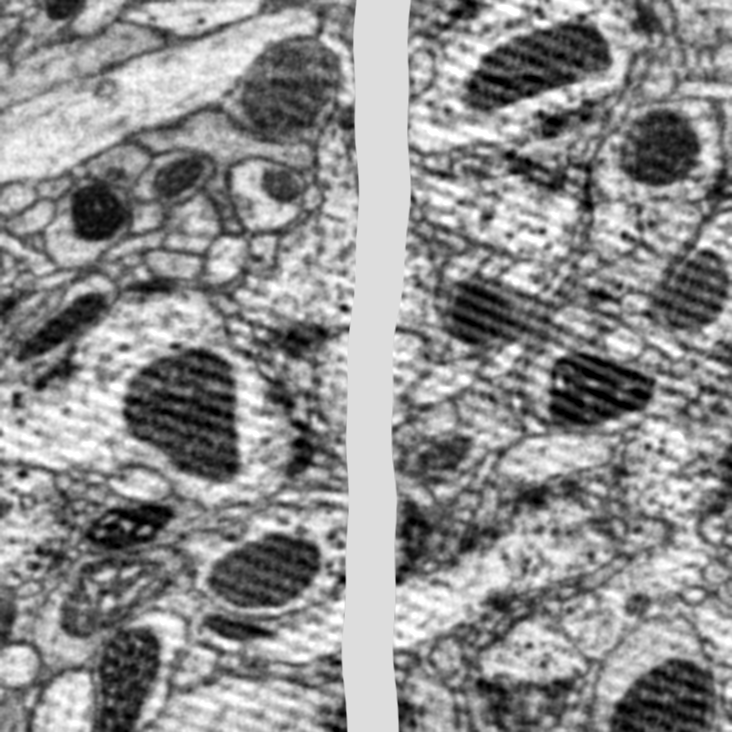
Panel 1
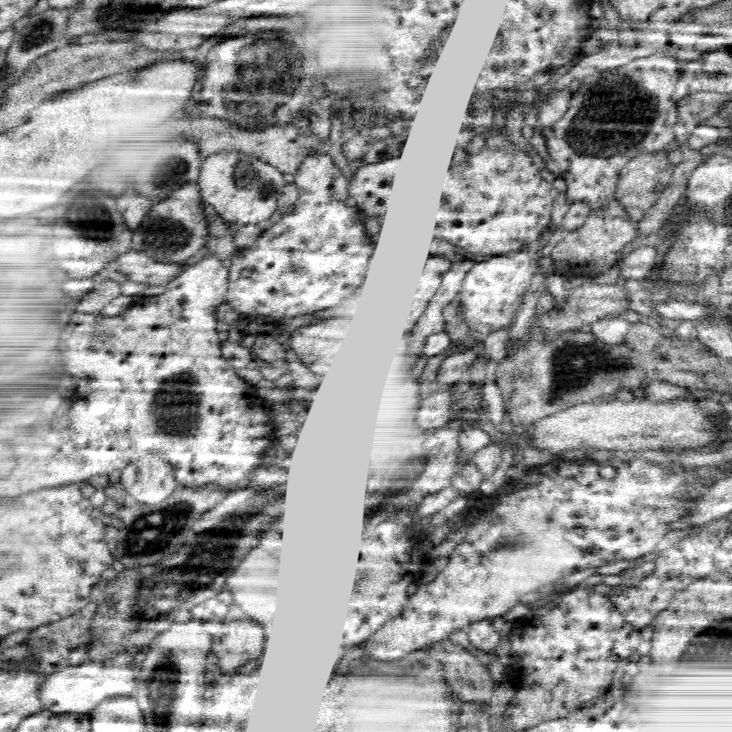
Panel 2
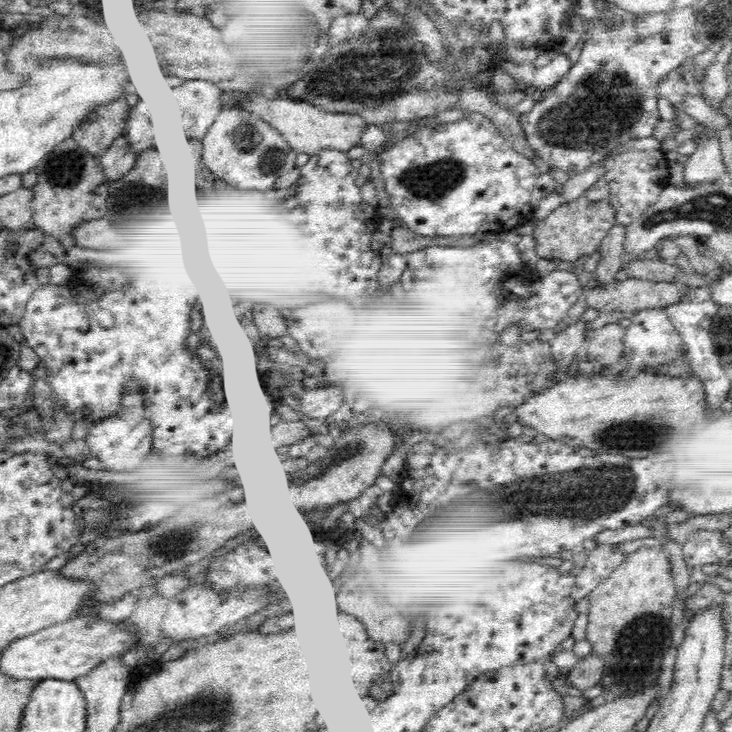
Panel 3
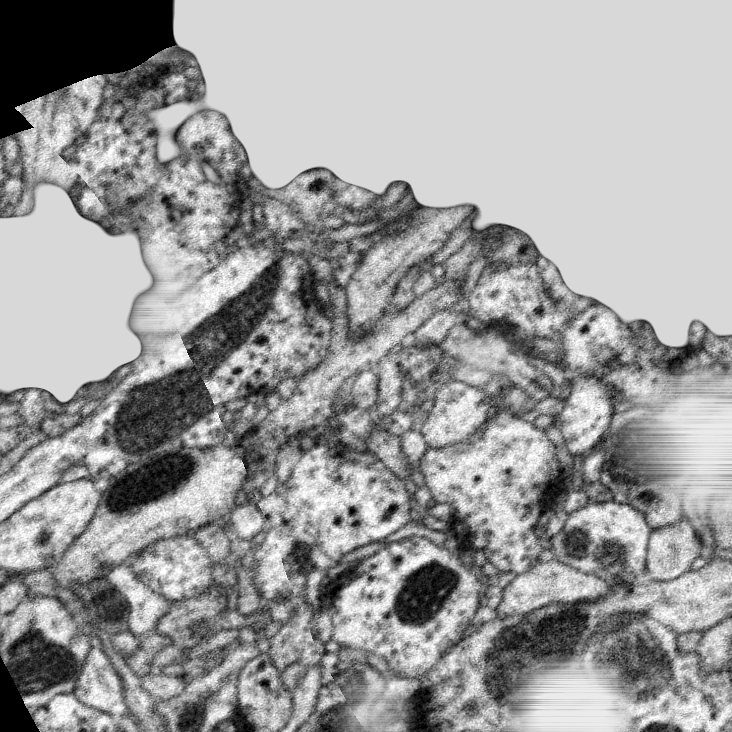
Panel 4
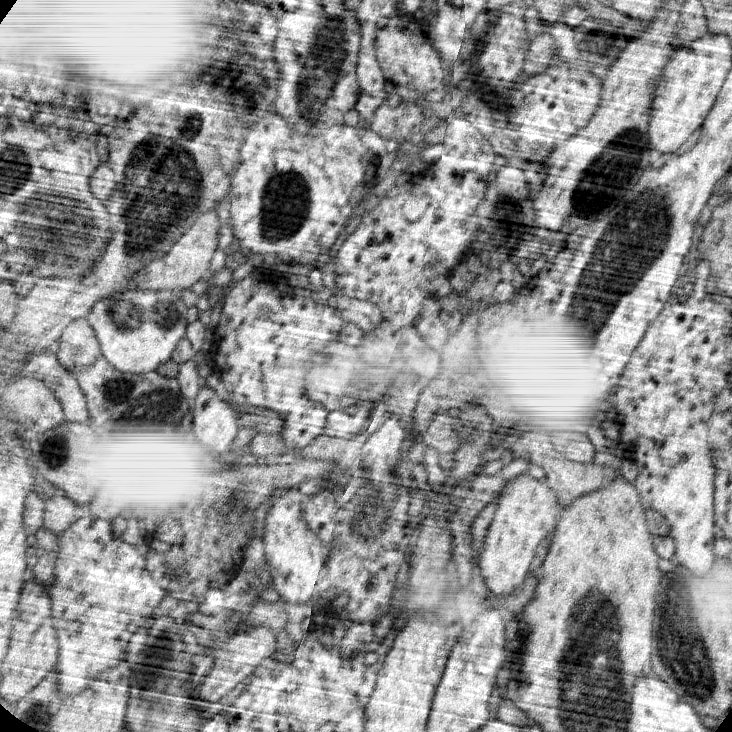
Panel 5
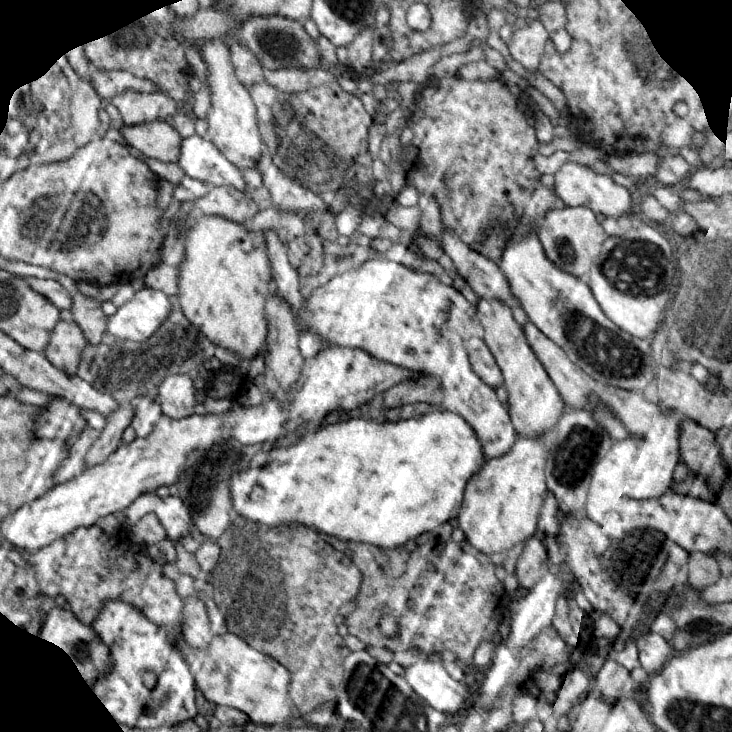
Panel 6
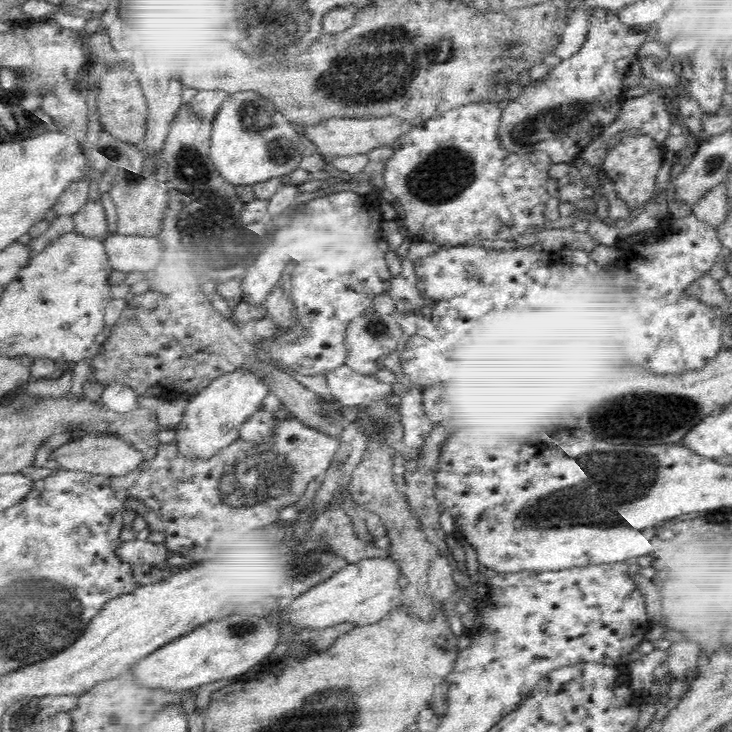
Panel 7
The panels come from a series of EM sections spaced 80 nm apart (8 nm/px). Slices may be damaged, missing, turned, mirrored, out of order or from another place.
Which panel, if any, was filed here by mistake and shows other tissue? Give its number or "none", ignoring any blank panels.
6

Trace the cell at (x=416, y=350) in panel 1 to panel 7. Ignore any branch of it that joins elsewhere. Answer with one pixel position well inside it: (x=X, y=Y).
(x=370, y=337)

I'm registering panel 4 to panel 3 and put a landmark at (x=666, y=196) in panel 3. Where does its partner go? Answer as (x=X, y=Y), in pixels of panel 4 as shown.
(x=229, y=701)

